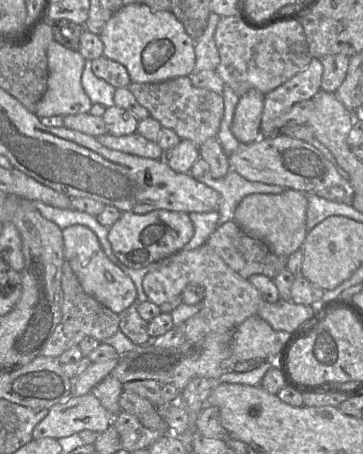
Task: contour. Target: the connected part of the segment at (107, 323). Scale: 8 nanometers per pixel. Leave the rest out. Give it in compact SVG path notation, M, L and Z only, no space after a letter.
M66 259L62 267L61 286L63 291L62 317L41 349L40 355L59 357L64 351L78 345L84 337L90 336L102 343L104 339L113 336L119 330L119 315L84 292Z

